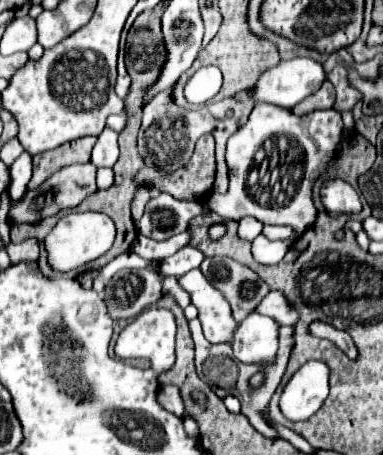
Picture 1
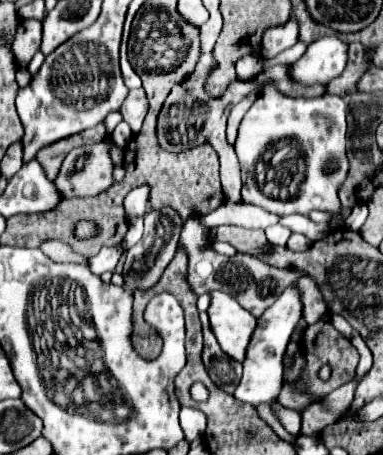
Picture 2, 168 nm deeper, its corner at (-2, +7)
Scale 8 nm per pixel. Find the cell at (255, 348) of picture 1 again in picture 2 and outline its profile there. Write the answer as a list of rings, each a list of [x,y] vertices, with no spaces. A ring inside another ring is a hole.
[[[293,283],[259,317],[259,325],[253,333],[253,339],[247,349],[247,357],[243,361],[243,377],[233,393],[239,401],[259,405],[259,403],[269,403],[269,401],[277,399],[277,395],[283,387],[283,363],[279,363],[279,361],[283,361],[283,353],[287,349],[291,333],[297,327],[301,317],[303,317],[303,305],[299,301],[299,289],[295,289],[295,283]]]

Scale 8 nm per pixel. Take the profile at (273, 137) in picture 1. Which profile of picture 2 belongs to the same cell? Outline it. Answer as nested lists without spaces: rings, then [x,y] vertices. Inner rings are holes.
[[[267,83],[243,117],[235,143],[243,173],[243,201],[259,205],[279,217],[325,211],[331,215],[331,229],[343,227],[341,201],[337,193],[349,173],[345,117],[347,105],[341,97],[321,95],[311,99],[293,99]],[[329,161],[337,161],[337,171],[325,175],[323,169]]]

